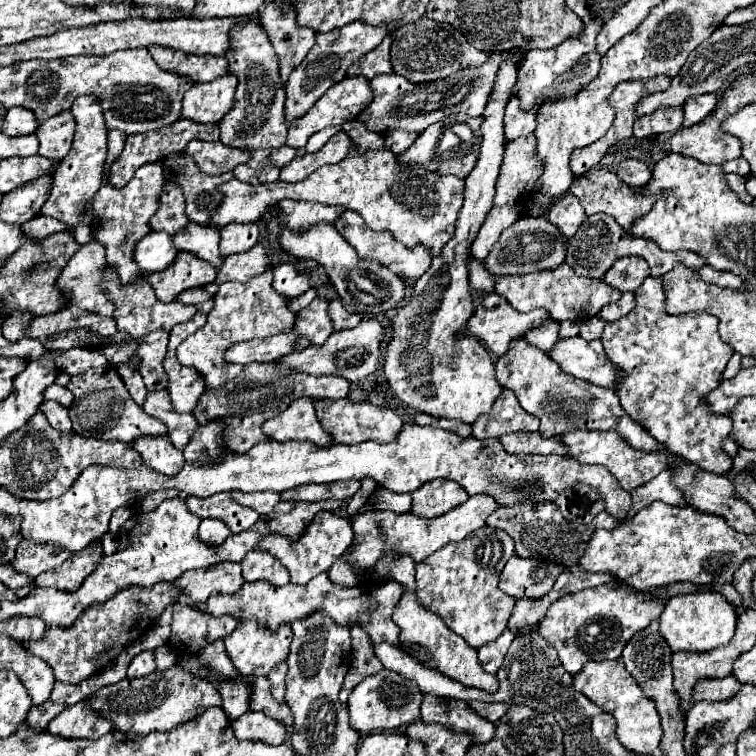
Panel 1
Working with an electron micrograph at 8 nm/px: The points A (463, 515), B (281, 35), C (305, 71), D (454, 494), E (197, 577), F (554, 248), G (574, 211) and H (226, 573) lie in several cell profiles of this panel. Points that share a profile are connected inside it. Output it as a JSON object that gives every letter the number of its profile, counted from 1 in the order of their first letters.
{"A":1,"B":2,"C":3,"D":4,"E":5,"F":6,"G":7,"H":5}

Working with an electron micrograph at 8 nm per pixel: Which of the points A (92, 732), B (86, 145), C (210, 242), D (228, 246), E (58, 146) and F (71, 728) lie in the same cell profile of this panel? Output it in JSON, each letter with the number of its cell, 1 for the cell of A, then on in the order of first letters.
{"A":1,"B":2,"C":3,"D":4,"E":5,"F":1}

